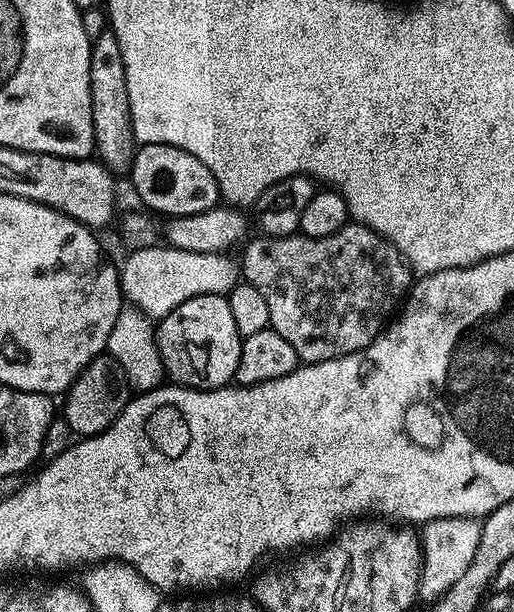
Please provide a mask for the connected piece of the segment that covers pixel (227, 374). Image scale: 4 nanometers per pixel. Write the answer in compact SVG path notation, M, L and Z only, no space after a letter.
M227 296L186 299L186 303L178 303L174 311L159 318L155 330L165 374L175 384L189 389L222 389L235 378L242 338L238 327L234 327Z

